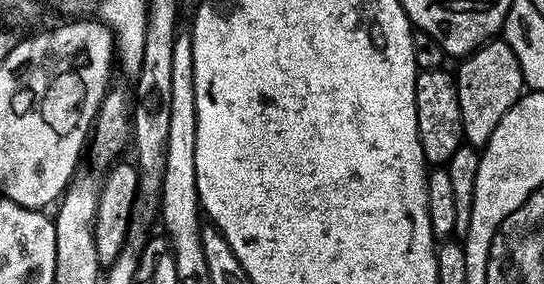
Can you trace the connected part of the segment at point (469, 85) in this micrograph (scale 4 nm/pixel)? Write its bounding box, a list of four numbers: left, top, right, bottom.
[454,40,525,148]

